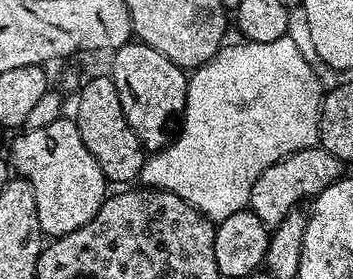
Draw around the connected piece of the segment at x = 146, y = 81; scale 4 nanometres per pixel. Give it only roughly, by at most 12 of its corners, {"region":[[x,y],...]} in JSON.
{"region":[[139,42],[111,56],[122,114],[149,153],[184,118],[185,69]]}

